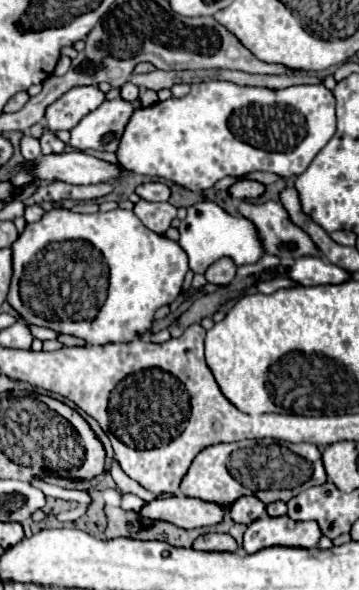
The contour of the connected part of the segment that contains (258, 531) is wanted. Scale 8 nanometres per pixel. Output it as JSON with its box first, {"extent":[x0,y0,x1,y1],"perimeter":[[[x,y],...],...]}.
{"extent":[244,515,322,553],"perimeter":[[[264,515],[252,521],[244,533],[244,551],[256,553],[266,547],[316,547],[322,531],[316,521],[294,521],[288,515],[270,517]]]}

